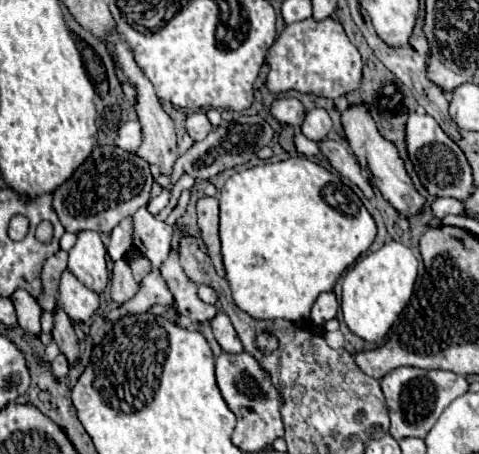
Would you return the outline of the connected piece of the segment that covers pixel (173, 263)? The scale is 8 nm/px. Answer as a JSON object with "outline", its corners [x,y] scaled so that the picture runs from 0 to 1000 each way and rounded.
{"outline":[[[357,548],[353,566],[340,575],[340,584],[332,588],[340,615],[349,619],[349,632],[357,637],[361,654],[365,654],[365,672],[370,672],[370,685],[386,698],[395,698],[403,711],[420,711],[420,707],[441,707],[453,689],[449,672],[432,672],[415,659],[411,650],[411,637],[415,628],[403,623],[378,579],[374,579],[374,553],[370,548]]]}

